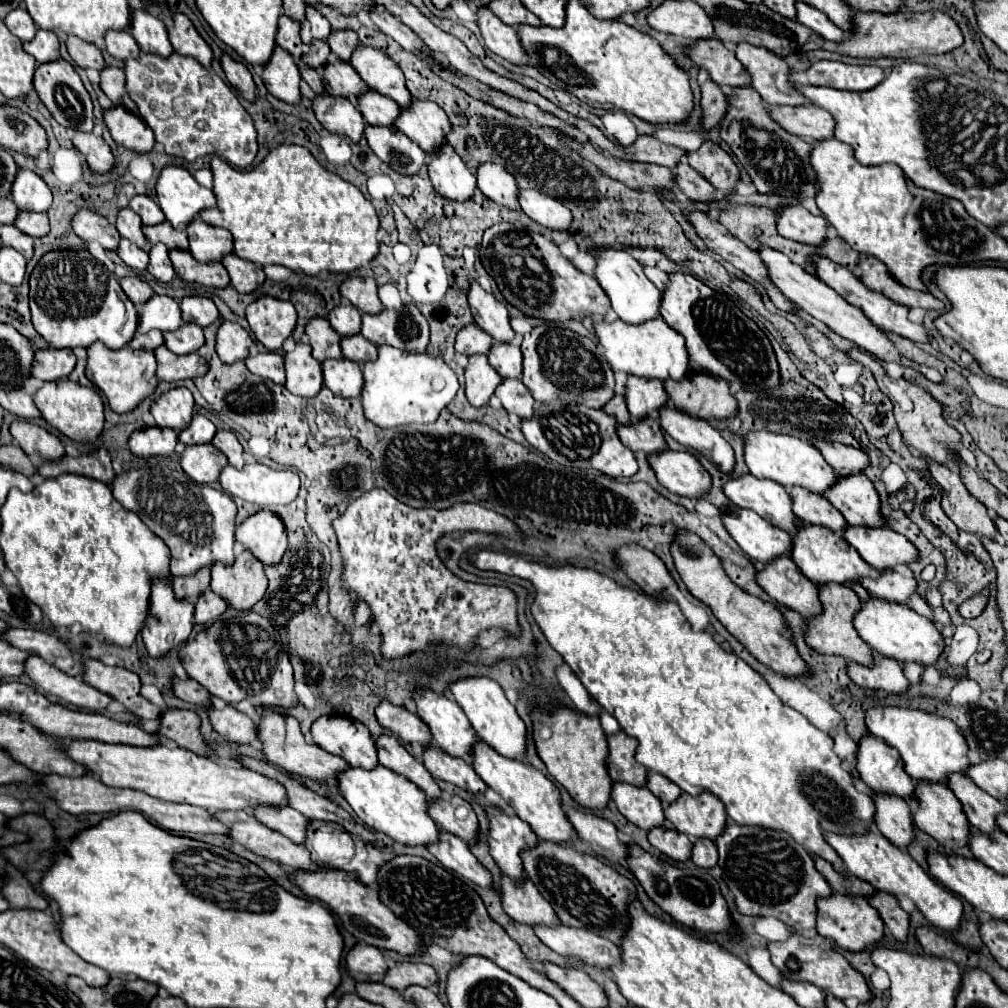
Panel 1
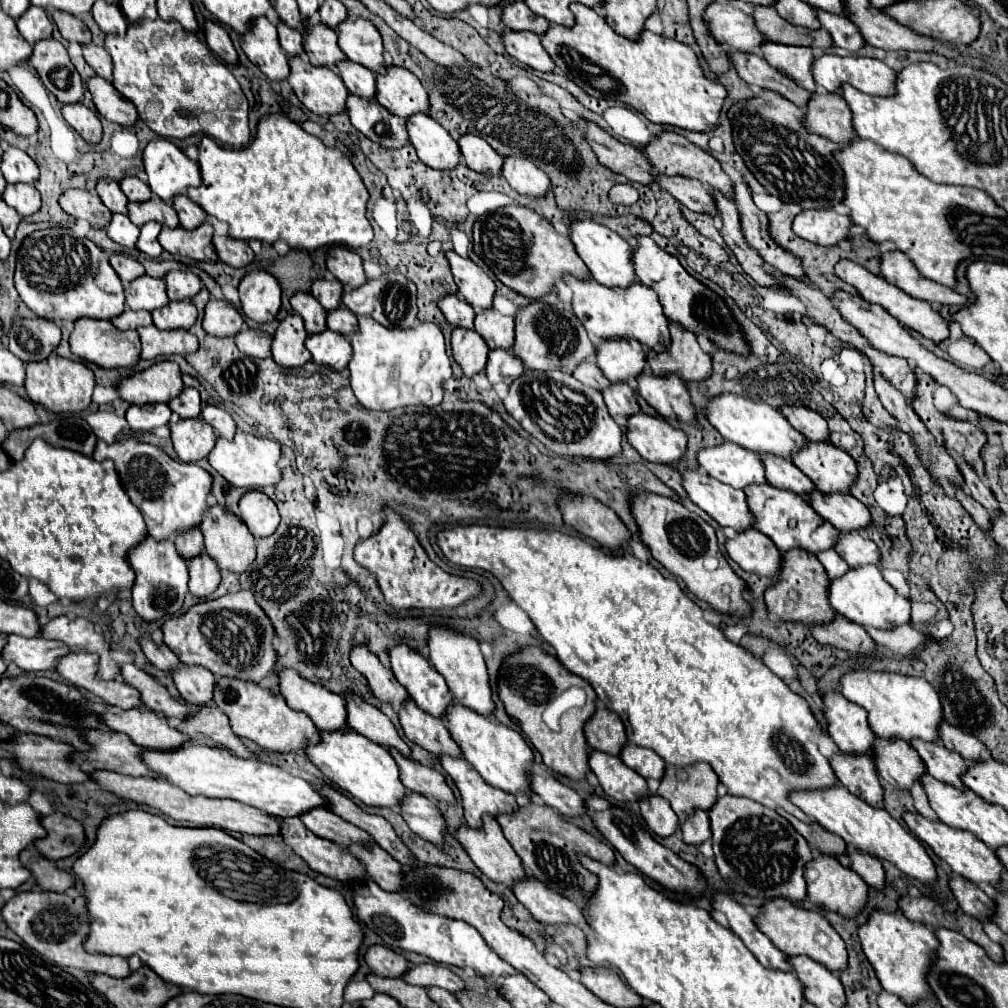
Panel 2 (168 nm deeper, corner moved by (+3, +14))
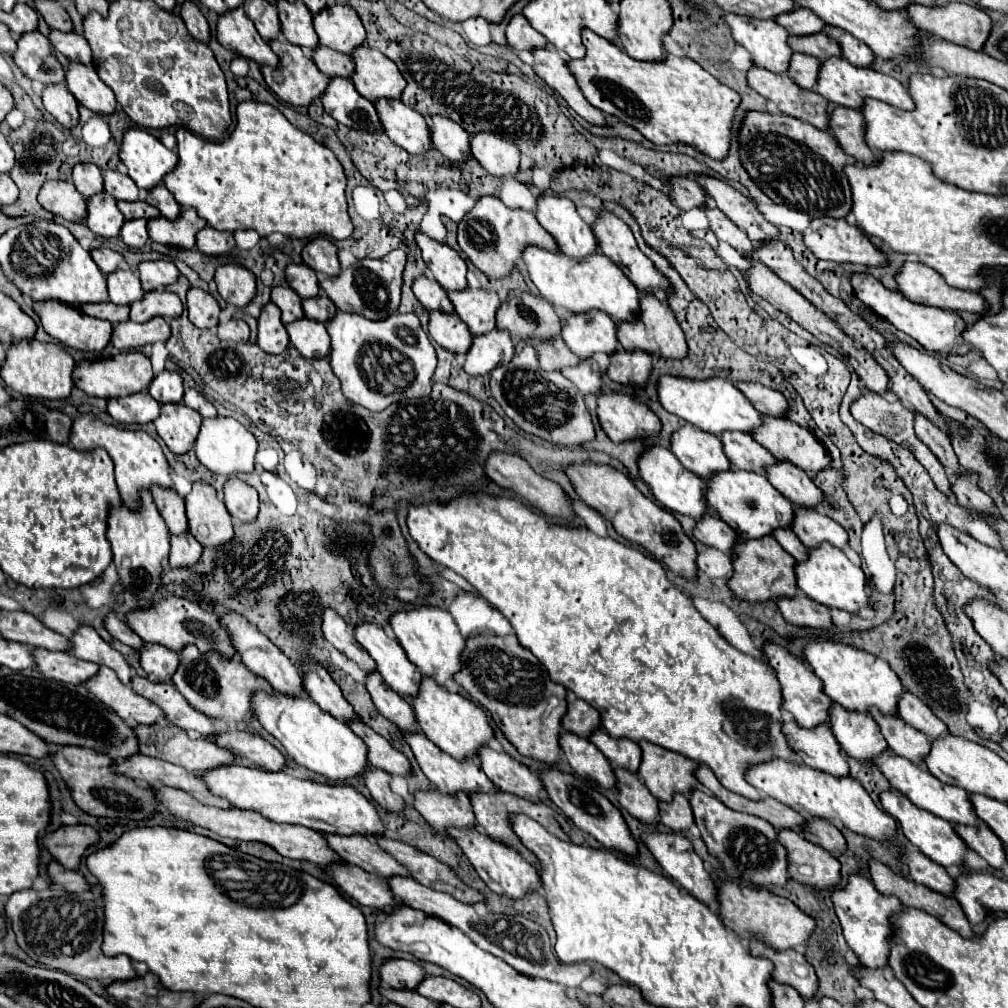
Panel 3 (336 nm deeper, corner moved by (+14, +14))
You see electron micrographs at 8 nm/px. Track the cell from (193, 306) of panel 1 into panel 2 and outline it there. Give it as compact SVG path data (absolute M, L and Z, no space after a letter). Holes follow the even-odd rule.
M168 271L164 275L164 283L166 283L166 293L172 301L190 299L202 287L200 279L192 271Z

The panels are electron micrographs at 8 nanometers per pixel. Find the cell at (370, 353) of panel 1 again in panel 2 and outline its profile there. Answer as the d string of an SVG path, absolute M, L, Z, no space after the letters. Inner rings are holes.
M344 305L328 311L328 329L350 337L356 331L356 327L358 327L358 317Z

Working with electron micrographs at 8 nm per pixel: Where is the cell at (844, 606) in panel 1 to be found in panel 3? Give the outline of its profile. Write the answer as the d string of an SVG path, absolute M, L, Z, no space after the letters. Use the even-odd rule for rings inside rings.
M761 537L757 541L743 541L737 545L735 559L733 559L733 577L729 579L729 587L741 601L749 603L765 603L775 601L779 597L795 597L797 577L795 577L795 557L791 557L775 537Z

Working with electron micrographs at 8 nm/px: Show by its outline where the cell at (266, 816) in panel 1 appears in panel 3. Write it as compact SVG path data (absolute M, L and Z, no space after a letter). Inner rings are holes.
M321 833L329 847L347 863L359 865L361 869L375 873L379 877L391 877L391 875L409 875L403 865L399 865L389 853L385 853L375 841L359 835L343 837L333 833Z

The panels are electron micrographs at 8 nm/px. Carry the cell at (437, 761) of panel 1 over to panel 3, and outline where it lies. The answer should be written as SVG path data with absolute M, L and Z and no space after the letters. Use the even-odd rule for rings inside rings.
M377 671L367 675L367 691L379 713L391 723L395 723L401 733L419 733L411 703L405 697L397 695L393 689L389 689L389 685L385 685Z

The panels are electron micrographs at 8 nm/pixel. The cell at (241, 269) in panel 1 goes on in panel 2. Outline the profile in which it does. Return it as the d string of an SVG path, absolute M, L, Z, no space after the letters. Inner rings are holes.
M214 235L214 249L218 253L218 259L224 261L230 267L244 267L254 259L252 249L244 241L236 241L230 235Z

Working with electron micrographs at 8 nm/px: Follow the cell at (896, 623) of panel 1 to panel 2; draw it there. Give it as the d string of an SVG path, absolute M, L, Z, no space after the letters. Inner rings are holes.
M860 565L856 569L848 569L842 577L830 579L828 585L828 599L834 611L848 617L850 621L858 625L870 625L876 629L890 629L896 627L890 621L910 621L910 599L898 595L882 577L880 569L876 565Z

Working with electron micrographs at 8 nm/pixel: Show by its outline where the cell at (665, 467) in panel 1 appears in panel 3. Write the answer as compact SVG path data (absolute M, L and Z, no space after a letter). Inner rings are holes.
M601 393L597 397L597 415L603 431L615 443L651 439L661 433L659 417L631 395Z

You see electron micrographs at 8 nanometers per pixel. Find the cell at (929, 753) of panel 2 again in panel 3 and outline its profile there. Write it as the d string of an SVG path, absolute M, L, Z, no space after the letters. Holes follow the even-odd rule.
M875 717L875 721L879 723L881 733L885 735L885 741L893 753L909 759L915 765L925 763L925 755L929 755L931 741L921 731L913 729L897 717Z

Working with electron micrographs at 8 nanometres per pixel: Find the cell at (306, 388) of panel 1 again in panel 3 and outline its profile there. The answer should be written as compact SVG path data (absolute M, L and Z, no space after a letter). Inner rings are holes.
M269 303L267 307L263 307L261 317L257 319L259 323L259 335L257 335L257 345L269 353L269 355L281 355L283 351L287 351L289 347L289 337L287 337L287 329L281 323L281 311L277 309L277 305Z

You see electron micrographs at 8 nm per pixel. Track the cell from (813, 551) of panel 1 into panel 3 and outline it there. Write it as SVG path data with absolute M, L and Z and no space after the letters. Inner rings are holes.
M735 471L717 473L713 481L709 481L709 509L717 511L727 525L737 529L743 539L761 539L765 535L773 535L777 529L793 529L793 503L787 501L763 473L751 471Z

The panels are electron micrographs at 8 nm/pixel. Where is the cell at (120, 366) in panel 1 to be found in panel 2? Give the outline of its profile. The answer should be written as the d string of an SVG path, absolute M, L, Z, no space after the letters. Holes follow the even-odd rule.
M82 317L74 323L70 333L70 349L84 361L96 363L100 367L132 367L140 359L140 339L136 331L120 331L110 321L92 321Z

